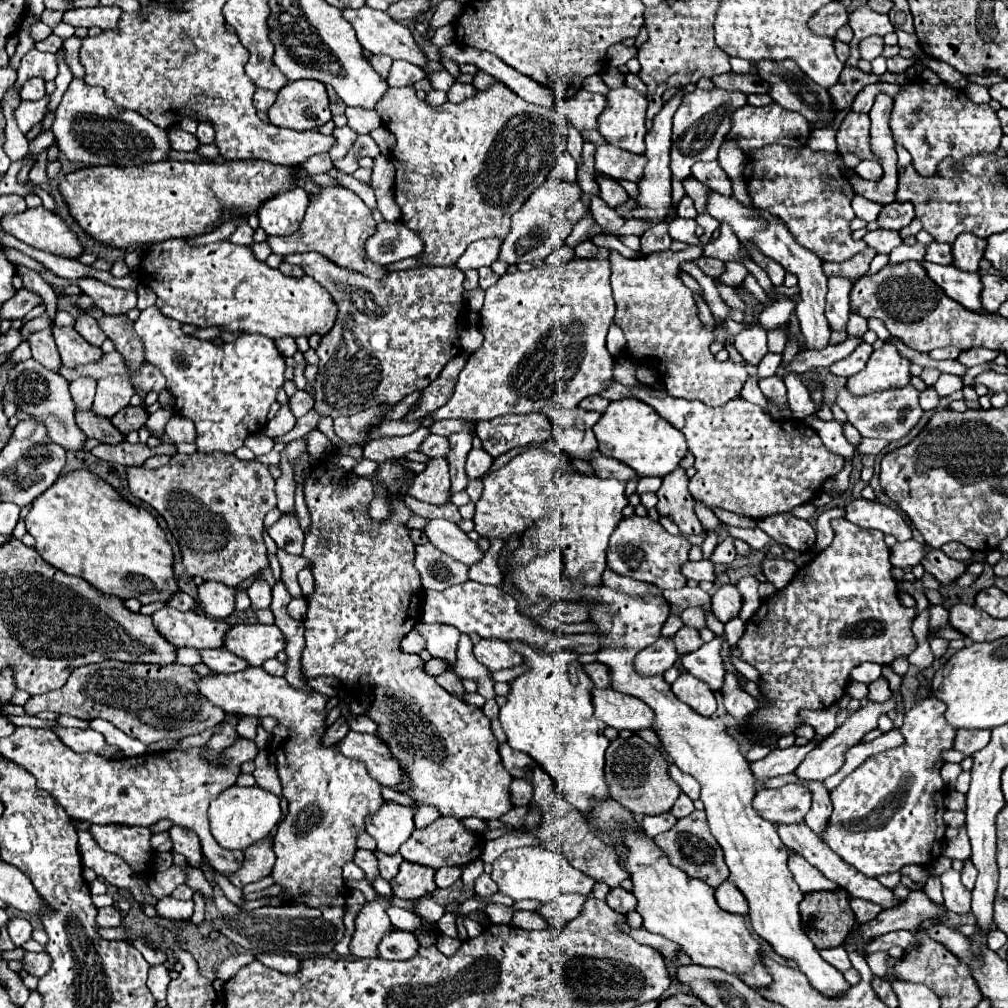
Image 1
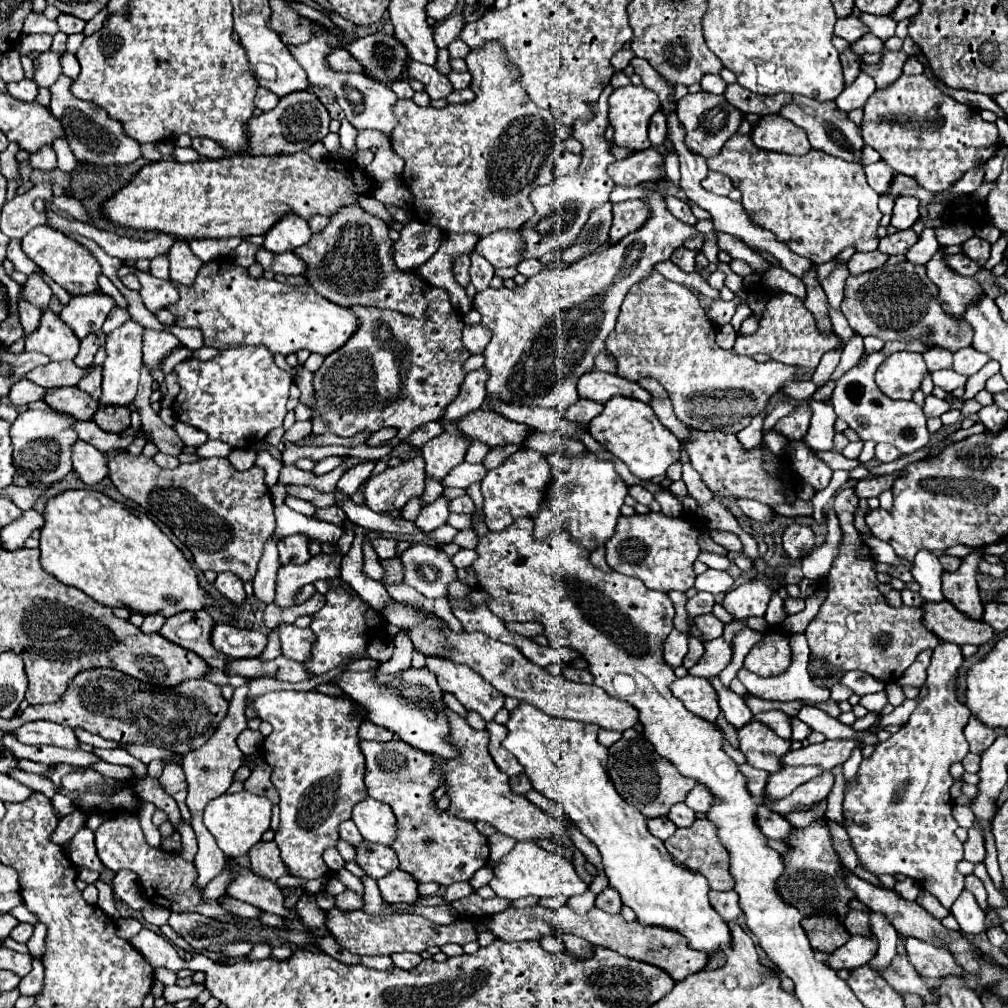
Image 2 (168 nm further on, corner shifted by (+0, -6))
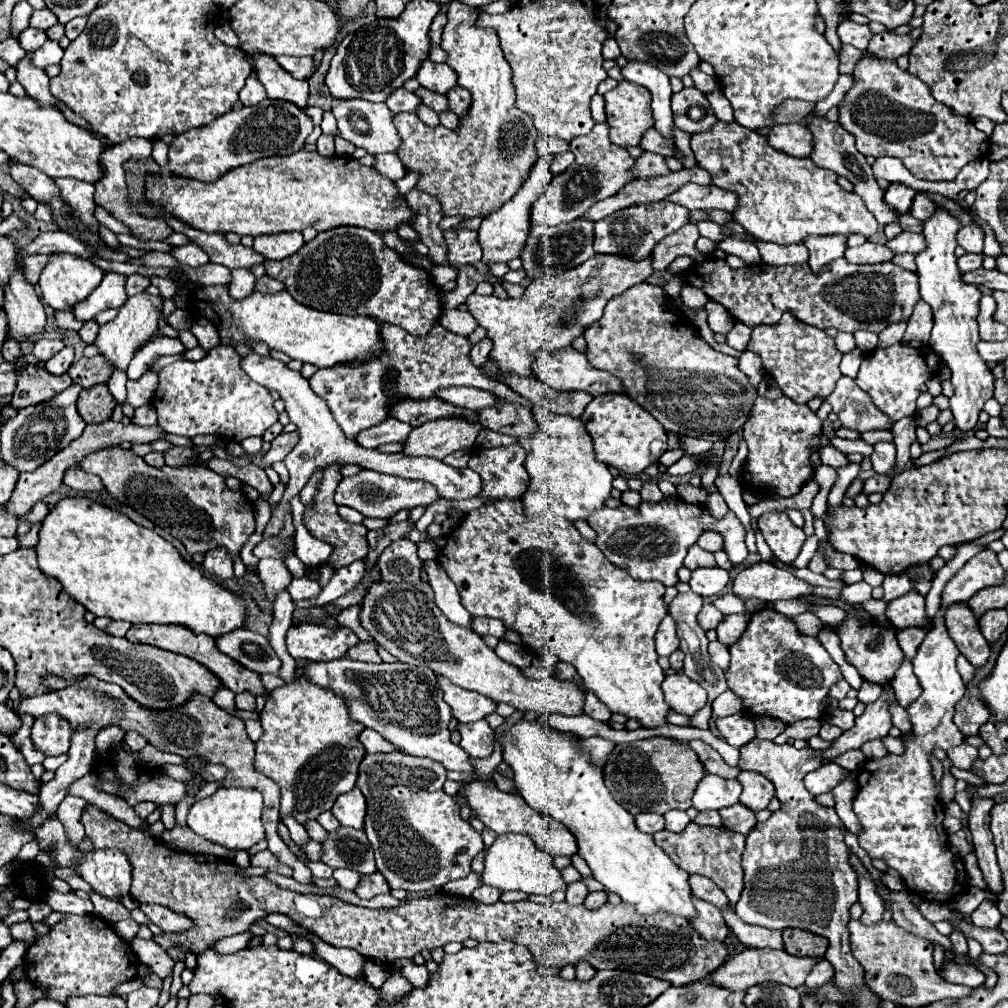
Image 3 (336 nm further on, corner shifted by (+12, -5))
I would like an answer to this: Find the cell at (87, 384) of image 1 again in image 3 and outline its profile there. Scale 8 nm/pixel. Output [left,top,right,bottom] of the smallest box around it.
[69,354,111,390]

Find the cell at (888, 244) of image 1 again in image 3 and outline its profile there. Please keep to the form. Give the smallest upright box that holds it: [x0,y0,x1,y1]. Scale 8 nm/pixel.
[885,230,923,254]

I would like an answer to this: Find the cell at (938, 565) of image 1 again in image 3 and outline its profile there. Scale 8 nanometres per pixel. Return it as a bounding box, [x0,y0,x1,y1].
[945,602,989,666]

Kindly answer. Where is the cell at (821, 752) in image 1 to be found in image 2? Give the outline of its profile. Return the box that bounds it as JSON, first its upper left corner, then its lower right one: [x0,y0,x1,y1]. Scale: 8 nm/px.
[765,767,821,799]

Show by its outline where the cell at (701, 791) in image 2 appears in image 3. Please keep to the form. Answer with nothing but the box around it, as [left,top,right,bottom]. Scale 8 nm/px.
[691,774,741,812]

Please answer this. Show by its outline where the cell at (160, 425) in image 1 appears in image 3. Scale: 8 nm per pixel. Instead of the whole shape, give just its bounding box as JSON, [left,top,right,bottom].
[133,404,157,426]

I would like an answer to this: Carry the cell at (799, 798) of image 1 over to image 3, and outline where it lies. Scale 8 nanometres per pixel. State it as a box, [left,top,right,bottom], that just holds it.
[803,762,849,794]

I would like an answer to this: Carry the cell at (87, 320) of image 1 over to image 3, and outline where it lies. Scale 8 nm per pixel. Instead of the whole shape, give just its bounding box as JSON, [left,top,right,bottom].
[47,346,75,374]

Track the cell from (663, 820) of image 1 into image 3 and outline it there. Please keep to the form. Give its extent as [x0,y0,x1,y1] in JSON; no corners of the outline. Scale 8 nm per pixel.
[635,812,665,834]

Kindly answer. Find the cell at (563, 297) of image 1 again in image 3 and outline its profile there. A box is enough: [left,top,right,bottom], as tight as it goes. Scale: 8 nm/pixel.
[467,254,655,378]

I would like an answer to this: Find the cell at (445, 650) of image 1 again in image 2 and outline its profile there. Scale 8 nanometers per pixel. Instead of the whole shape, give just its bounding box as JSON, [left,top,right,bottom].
[427,657,505,721]

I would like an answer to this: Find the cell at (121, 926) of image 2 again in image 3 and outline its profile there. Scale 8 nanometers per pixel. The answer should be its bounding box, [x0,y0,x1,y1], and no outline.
[113,920,139,942]

